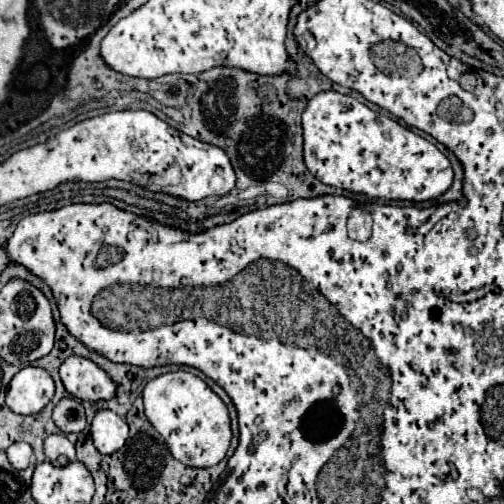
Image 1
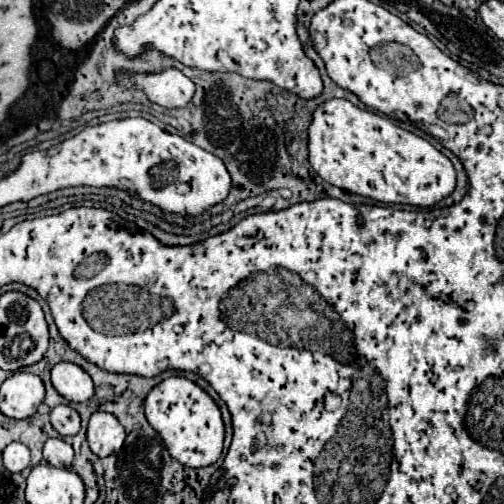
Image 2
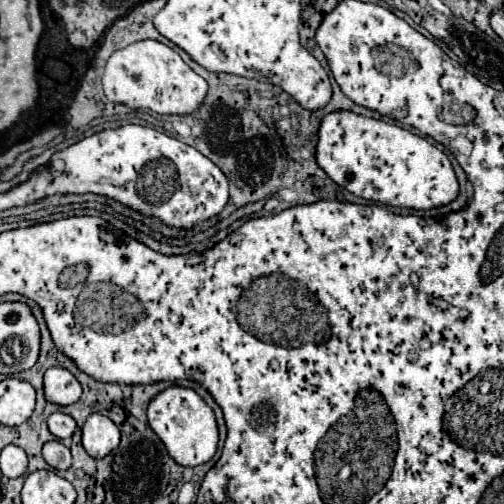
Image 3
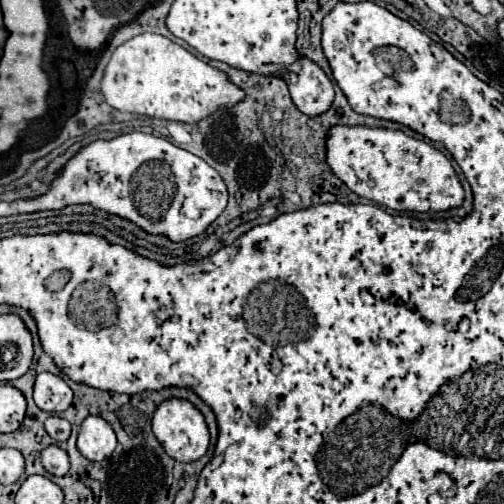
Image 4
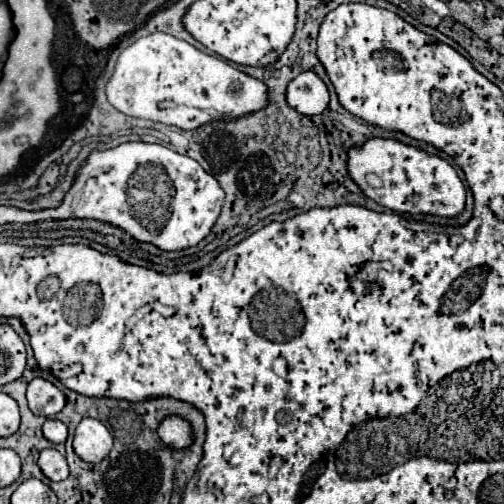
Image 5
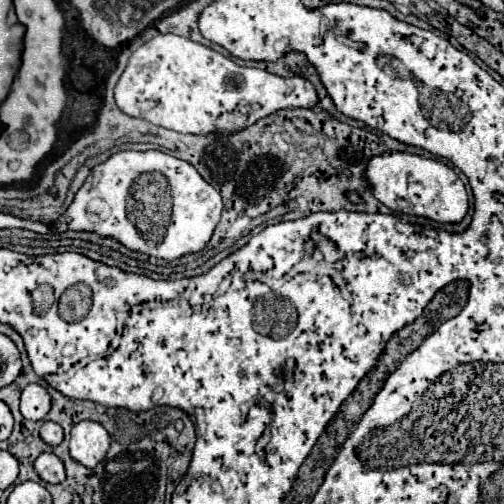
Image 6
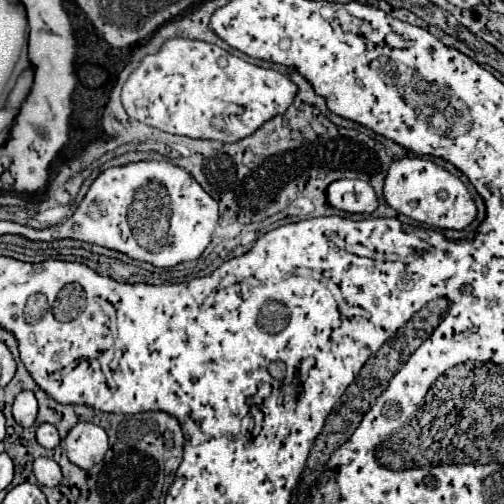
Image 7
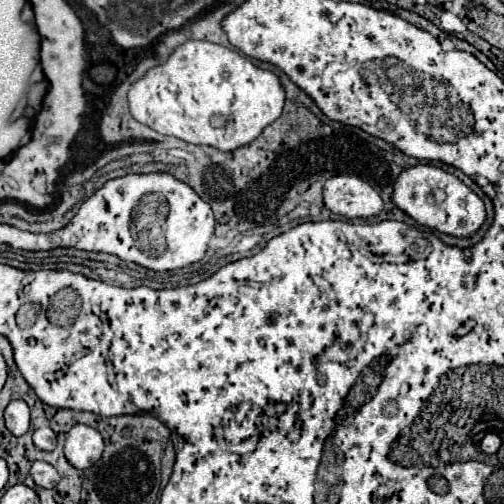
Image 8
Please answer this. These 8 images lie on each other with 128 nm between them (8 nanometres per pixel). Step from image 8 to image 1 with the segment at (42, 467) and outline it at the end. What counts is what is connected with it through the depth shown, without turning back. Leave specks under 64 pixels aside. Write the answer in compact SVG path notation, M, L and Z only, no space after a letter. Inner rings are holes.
M52 434L44 440L44 452L46 458L54 466L66 466L72 460L76 460L76 450L74 444L66 438L66 434Z

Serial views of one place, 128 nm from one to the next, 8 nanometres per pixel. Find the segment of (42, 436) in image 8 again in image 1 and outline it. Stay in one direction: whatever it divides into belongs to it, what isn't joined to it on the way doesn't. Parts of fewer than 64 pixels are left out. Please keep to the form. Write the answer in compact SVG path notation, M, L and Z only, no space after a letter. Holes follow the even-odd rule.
M64 398L56 404L52 418L62 432L82 432L86 426L86 414L78 398Z

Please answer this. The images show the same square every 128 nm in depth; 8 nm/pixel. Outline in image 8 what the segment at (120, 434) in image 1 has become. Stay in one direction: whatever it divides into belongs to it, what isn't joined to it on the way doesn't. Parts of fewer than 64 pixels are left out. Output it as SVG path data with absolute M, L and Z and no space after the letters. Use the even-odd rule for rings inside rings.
M76 424L68 432L64 454L72 466L80 470L90 468L102 458L102 452L104 452L104 438L100 436L100 432L96 432L96 428L86 424Z

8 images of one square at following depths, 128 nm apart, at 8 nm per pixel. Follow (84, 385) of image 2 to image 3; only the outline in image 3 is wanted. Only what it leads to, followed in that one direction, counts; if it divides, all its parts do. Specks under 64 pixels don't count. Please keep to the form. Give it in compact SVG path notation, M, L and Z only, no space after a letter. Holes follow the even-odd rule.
M48 368L44 374L44 394L46 400L58 406L68 406L80 400L82 384L66 368Z

